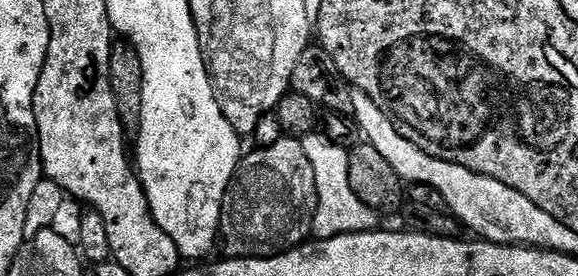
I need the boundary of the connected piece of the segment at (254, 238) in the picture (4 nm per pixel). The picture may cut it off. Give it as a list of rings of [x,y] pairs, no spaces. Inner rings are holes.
[[[287,135],[281,136],[278,143],[273,145],[265,145],[263,147],[253,148],[253,153],[243,158],[240,165],[236,168],[236,174],[232,177],[232,181],[228,185],[228,189],[224,193],[224,201],[220,204],[220,232],[219,240],[224,245],[223,256],[229,257],[273,257],[279,253],[285,253],[291,249],[297,249],[299,245],[305,244],[309,240],[312,233],[312,216],[316,214],[316,180],[314,179],[314,171],[310,167],[310,159],[306,159],[306,151],[303,144],[297,138]]]

